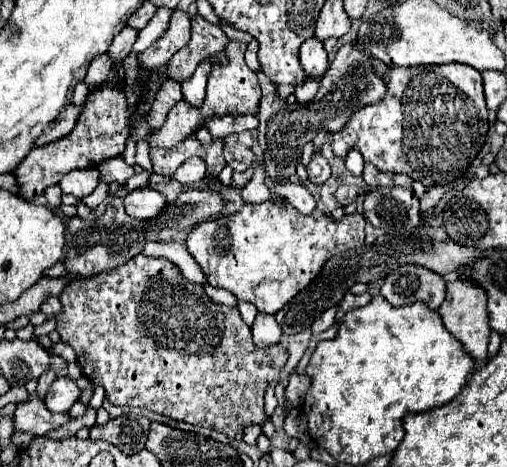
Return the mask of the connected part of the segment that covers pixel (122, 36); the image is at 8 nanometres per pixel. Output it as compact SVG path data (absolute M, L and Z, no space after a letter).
M130 27L122 29L122 33L118 33L118 35L114 37L114 41L112 41L110 49L108 49L110 61L112 61L112 63L120 63L120 61L132 51L132 45L134 45L136 37L138 37L138 31L136 31L136 29L130 29Z

